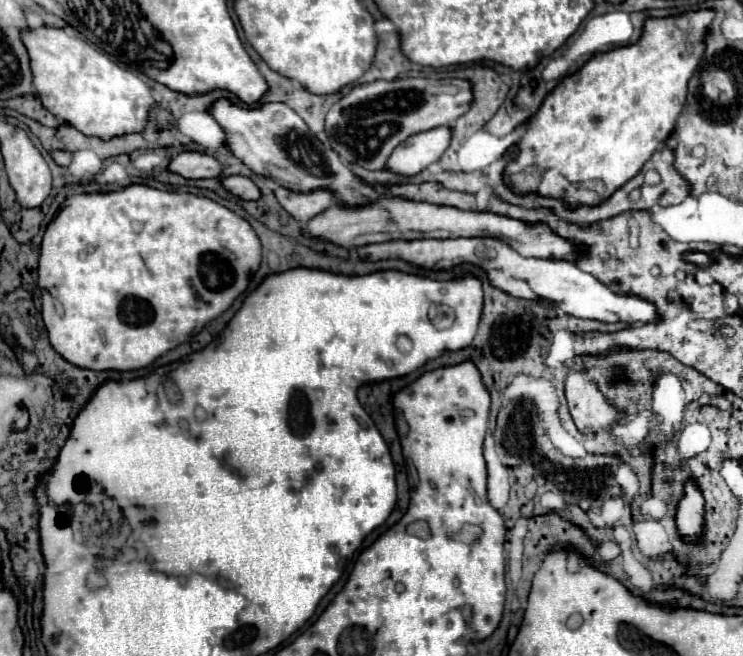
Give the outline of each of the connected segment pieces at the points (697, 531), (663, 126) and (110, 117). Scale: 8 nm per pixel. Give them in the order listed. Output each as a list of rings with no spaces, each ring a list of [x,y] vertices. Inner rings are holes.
[[[687,481],[685,495],[679,501],[677,517],[675,517],[679,533],[685,541],[701,537],[701,533],[703,533],[703,515],[705,515],[703,505],[705,505],[705,501],[703,501],[703,495],[697,489],[695,481]]]
[[[699,9],[663,19],[645,19],[643,33],[635,43],[597,53],[577,73],[563,77],[533,115],[531,127],[517,143],[517,157],[509,163],[505,175],[509,177],[529,165],[539,165],[541,183],[537,191],[541,195],[559,197],[569,205],[599,205],[611,197],[641,171],[643,163],[655,153],[657,143],[663,143],[673,131],[685,105],[687,83],[703,59],[713,17],[713,9]]]
[[[47,25],[25,29],[21,31],[21,39],[29,53],[35,95],[55,117],[79,127],[85,135],[99,135],[99,139],[143,129],[149,111],[155,107],[155,99],[149,85],[131,69],[107,59],[101,51],[93,49],[87,41],[69,35],[65,29]]]

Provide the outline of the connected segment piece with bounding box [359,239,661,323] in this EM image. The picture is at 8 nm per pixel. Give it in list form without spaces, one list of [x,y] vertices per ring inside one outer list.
[[[415,239],[415,243],[375,243],[359,247],[363,259],[405,259],[425,269],[451,269],[459,263],[473,263],[487,269],[491,285],[513,297],[535,299],[543,305],[559,307],[563,313],[581,319],[597,319],[605,323],[657,323],[661,319],[657,307],[633,293],[615,293],[593,275],[581,271],[573,263],[555,263],[551,259],[523,257],[499,239]]]

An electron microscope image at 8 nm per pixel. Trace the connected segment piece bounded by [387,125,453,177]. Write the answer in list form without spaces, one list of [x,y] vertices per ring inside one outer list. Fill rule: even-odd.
[[[447,125],[421,131],[403,141],[387,159],[387,169],[411,177],[437,161],[451,143],[453,129]]]

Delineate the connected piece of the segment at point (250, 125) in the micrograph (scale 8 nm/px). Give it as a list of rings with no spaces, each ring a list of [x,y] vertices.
[[[221,97],[221,99],[213,101],[207,111],[223,127],[227,149],[231,149],[257,175],[271,177],[279,185],[283,185],[291,191],[313,191],[315,187],[331,187],[331,191],[339,191],[339,203],[343,203],[343,199],[351,199],[351,203],[363,203],[363,199],[373,199],[373,197],[365,197],[359,193],[355,173],[339,159],[339,155],[329,145],[321,143],[307,129],[305,121],[285,103],[263,103],[259,107],[247,107],[243,103],[233,103],[231,99]]]

